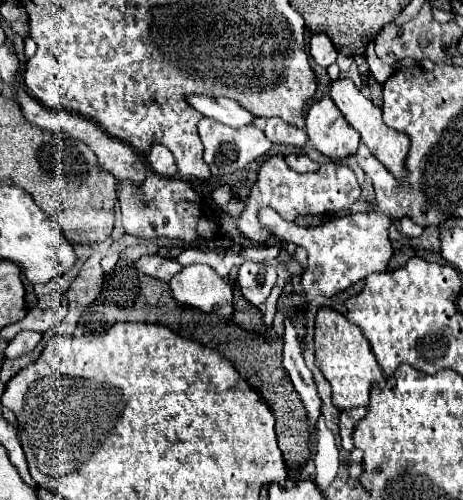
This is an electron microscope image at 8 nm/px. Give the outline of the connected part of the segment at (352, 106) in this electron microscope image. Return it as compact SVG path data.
M337 79L331 83L329 87L329 97L333 99L333 103L337 105L337 109L343 113L343 117L351 123L351 127L355 127L361 135L361 141L369 147L369 151L395 175L395 177L405 177L405 155L409 149L409 137L405 137L405 133L399 133L391 127L387 127L381 119L381 109L375 107L349 79Z

